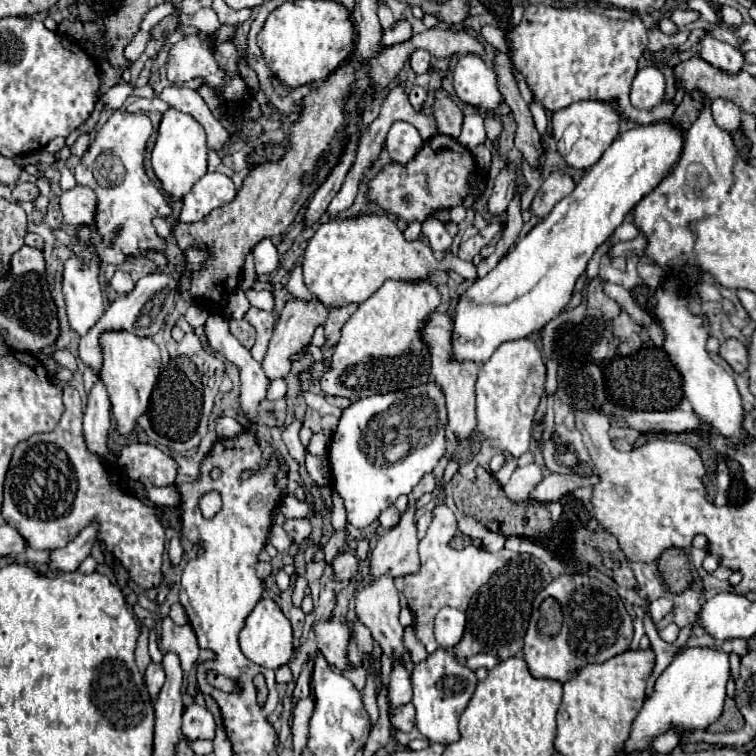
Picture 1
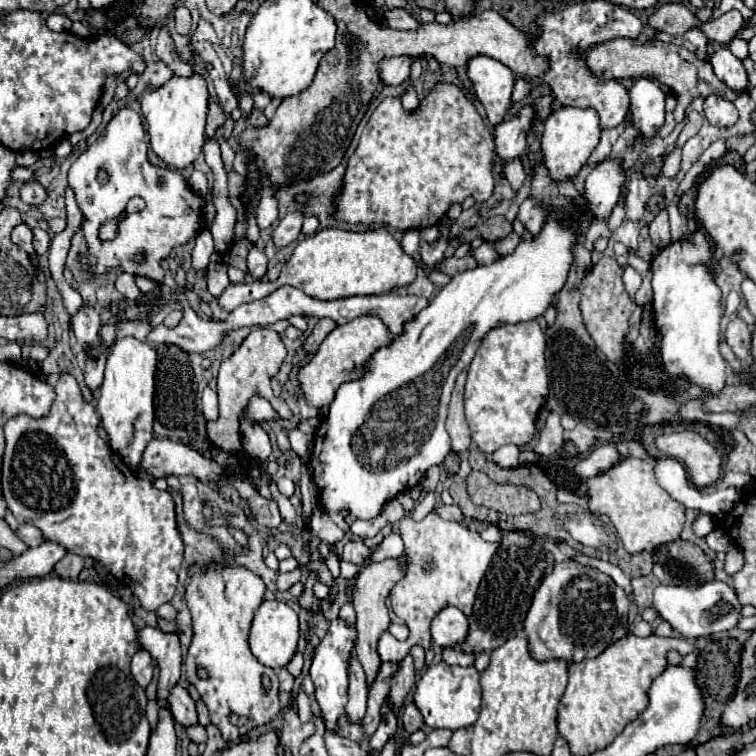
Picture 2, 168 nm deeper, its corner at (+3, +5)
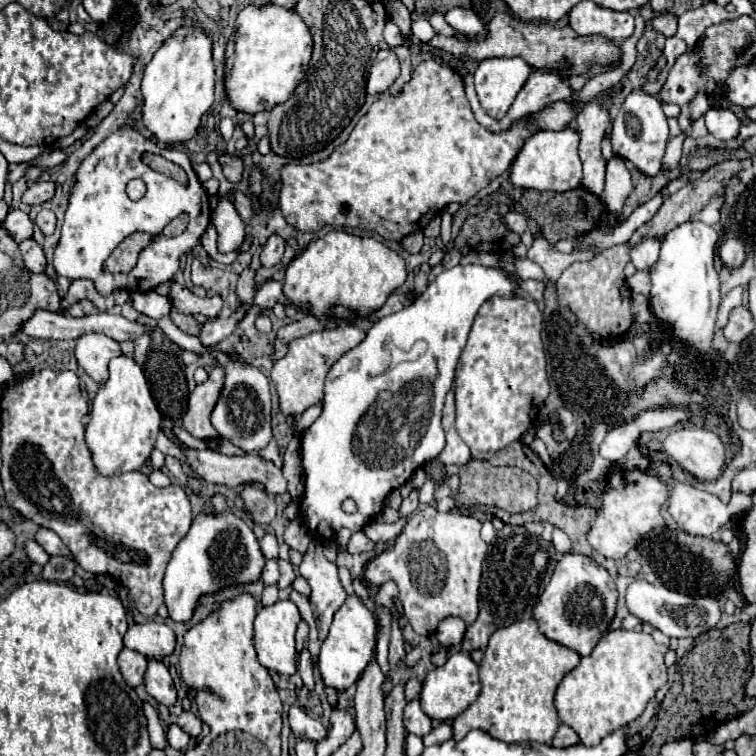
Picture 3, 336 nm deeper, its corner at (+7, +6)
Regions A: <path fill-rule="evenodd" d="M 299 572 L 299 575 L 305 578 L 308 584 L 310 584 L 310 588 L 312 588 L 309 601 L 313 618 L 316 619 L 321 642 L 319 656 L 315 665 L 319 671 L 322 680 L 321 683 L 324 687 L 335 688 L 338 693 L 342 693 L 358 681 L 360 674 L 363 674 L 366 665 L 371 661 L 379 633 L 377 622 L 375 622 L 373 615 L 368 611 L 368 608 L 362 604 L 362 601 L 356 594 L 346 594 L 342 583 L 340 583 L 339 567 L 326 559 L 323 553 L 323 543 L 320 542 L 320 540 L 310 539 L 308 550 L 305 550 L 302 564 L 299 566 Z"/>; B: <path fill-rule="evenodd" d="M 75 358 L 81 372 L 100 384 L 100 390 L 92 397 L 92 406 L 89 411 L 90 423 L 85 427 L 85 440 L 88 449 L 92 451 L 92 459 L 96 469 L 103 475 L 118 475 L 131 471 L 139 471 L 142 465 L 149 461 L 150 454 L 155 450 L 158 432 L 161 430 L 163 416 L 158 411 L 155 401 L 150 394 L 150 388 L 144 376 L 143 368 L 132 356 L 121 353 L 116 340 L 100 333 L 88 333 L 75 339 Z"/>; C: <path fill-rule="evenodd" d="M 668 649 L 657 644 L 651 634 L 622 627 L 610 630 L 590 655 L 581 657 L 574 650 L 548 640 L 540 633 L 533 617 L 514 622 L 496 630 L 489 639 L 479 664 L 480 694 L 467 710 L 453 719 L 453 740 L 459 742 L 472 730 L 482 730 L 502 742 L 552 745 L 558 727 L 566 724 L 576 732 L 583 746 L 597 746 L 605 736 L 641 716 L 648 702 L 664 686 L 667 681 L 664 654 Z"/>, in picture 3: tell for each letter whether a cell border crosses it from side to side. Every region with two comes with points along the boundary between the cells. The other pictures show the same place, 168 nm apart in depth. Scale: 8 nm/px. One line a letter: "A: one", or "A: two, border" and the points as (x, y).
A: two, border (347, 595), (333, 614), (331, 624), (321, 643)
B: two, border (121, 353), (115, 355), (107, 363), (107, 377), (100, 385)
C: two, border (581, 657), (579, 662), (563, 676), (555, 689), (553, 703), (561, 723)

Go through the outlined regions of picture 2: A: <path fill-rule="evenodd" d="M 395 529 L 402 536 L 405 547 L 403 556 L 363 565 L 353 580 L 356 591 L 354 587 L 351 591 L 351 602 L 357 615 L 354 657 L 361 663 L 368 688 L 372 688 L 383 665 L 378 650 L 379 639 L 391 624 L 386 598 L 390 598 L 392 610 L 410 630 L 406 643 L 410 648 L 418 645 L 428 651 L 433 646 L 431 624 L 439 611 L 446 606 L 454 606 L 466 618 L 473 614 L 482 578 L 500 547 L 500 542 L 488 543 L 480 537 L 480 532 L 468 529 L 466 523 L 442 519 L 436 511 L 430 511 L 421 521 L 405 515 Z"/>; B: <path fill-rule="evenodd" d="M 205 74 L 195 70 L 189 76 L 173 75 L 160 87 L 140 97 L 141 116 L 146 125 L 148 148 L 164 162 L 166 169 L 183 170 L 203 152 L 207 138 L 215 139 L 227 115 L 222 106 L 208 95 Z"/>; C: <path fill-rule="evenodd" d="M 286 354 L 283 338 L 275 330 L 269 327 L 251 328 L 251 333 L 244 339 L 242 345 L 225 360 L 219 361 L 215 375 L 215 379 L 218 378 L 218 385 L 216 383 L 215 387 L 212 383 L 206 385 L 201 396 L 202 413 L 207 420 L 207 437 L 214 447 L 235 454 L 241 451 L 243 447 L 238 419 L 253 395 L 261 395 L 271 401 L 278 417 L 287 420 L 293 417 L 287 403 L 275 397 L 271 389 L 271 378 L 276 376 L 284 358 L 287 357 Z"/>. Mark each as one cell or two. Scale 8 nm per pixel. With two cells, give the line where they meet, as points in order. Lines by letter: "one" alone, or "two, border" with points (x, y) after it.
A: two, border (404, 555), (403, 574), (391, 587), (389, 596)
B: two, border (209, 97), (204, 128), (207, 137)
C: two, border (215, 386), (218, 410), (214, 419), (207, 420)

